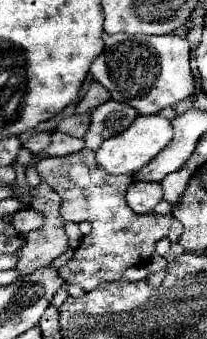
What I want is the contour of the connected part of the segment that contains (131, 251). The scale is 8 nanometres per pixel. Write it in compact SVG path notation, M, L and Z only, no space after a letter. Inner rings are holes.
M81 149L65 157L41 159L37 171L43 181L47 181L61 197L61 217L67 221L89 221L91 233L81 239L81 245L75 249L75 257L61 267L63 279L75 283L85 291L93 291L101 283L123 279L125 269L133 265L147 265L155 255L155 243L165 239L173 217L145 213L137 215L125 203L125 191L131 185L131 175L109 175L99 168L95 153L91 149Z

